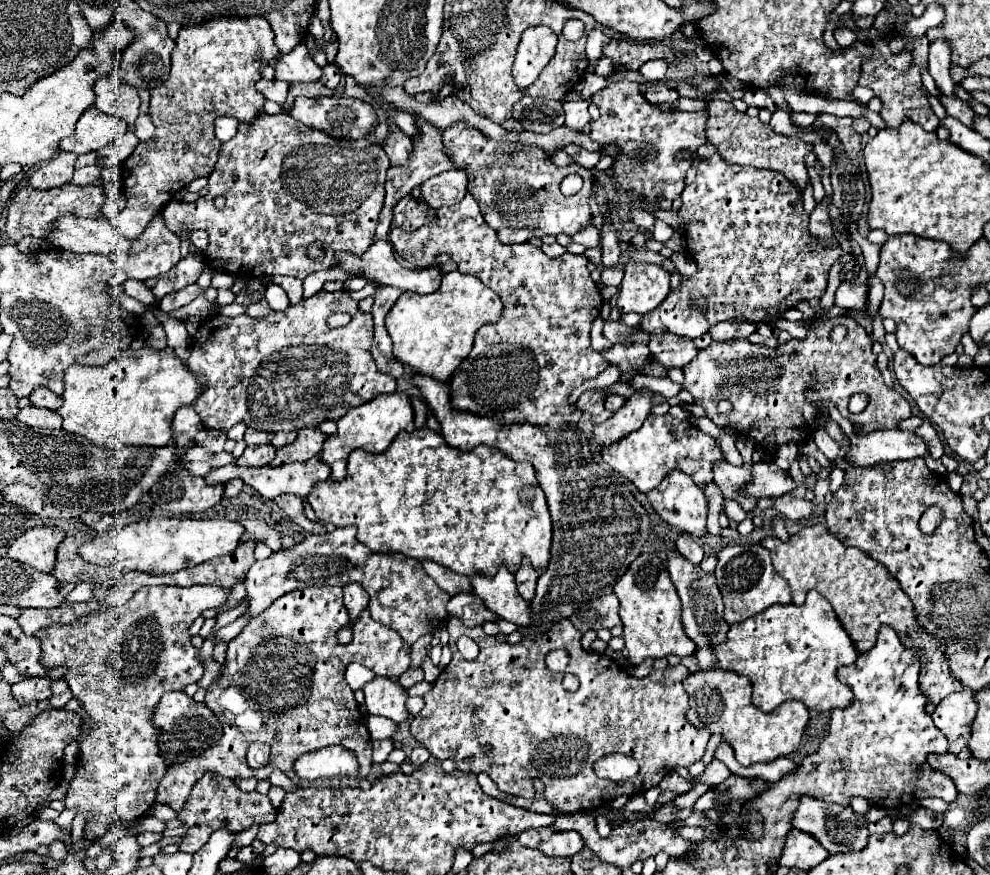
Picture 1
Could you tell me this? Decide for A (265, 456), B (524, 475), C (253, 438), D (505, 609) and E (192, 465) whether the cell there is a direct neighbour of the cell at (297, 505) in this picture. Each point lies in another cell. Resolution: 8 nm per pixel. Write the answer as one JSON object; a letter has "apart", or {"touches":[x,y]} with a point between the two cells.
{"A":"apart","B":{"touches":[323,523]},"C":"apart","D":"apart","E":"apart"}

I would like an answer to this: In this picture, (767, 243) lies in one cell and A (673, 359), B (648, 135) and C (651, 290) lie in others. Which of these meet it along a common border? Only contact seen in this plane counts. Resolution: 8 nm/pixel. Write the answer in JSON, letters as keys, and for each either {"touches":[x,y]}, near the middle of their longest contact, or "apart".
{"A":{"touches":[683,336]},"B":{"touches":[689,168]},"C":{"touches":[658,306]}}

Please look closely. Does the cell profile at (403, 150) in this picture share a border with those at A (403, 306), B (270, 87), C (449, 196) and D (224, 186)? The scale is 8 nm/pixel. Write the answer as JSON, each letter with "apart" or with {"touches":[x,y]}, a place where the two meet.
{"A":"apart","B":"apart","C":"apart","D":{"touches":[386,154]}}

